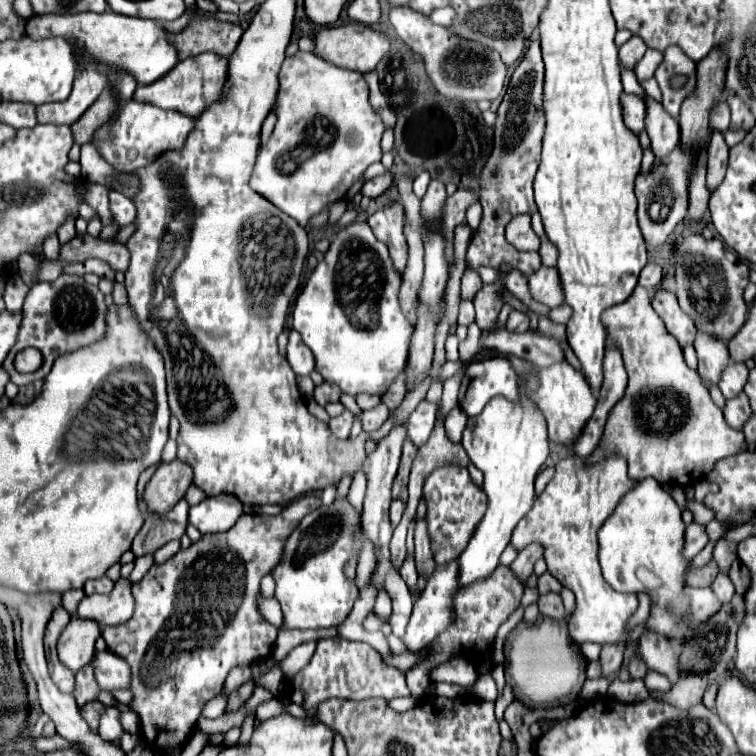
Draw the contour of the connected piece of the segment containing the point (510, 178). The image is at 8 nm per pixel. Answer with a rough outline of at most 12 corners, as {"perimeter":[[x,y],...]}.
{"perimeter":[[533,38],[497,110],[479,174],[483,218],[473,266],[507,264],[527,278],[505,226],[537,212],[533,178],[545,132],[541,44]]}

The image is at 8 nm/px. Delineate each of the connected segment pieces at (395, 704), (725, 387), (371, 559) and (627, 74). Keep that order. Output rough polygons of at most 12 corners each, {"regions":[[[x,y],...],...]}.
{"regions":[[[393,698],[389,706],[405,712],[417,706],[417,698]],[[729,362],[719,388],[725,398],[737,396],[749,370],[743,362]],[[373,544],[365,548],[357,562],[355,584],[363,590],[375,568]],[[623,66],[623,88],[627,94],[645,98],[643,86],[637,82],[633,70]]]}

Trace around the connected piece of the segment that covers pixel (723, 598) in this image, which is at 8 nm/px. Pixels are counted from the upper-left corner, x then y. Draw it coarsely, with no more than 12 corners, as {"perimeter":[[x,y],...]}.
{"perimeter":[[725,574],[713,580],[711,590],[721,604],[733,598],[729,576]]}

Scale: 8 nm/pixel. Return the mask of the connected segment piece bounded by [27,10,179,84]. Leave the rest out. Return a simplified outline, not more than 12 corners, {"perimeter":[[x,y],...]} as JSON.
{"perimeter":[[117,12],[45,14],[27,34],[75,38],[87,60],[151,84],[179,54],[155,20]]}

